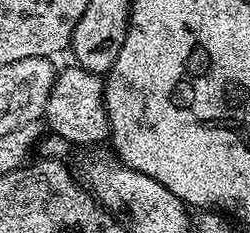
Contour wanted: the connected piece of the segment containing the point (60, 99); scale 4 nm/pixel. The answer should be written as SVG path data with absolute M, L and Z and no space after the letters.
M71 67L72 69L63 69L61 68L56 75L56 82L54 83L54 87L50 91L50 99L46 103L46 107L44 108L43 120L48 121L48 125L53 129L54 132L57 133L58 136L61 137L64 141L69 141L72 145L92 145L88 147L96 147L99 141L107 142L110 137L110 130L108 128L108 108L106 107L106 103L104 102L104 83L105 78L101 76L99 73L91 73L90 71L86 71L85 69L79 67Z

